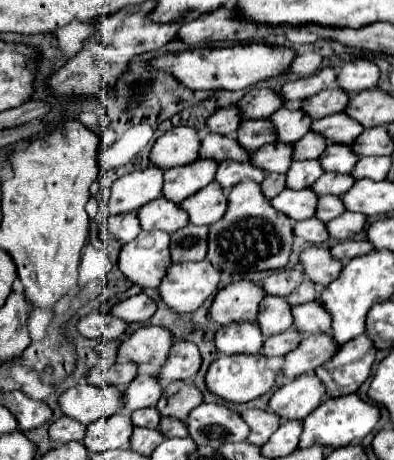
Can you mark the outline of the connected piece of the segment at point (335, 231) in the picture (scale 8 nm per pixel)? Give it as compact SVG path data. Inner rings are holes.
M341 213L339 217L331 219L327 223L327 233L331 239L335 241L343 241L343 239L351 239L351 237L357 237L361 235L361 231L365 229L365 221L367 217L361 215L361 213Z

